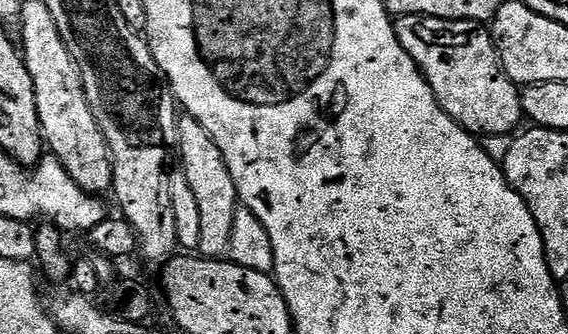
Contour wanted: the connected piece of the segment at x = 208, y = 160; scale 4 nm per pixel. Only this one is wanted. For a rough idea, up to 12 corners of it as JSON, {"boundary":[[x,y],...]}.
{"boundary":[[190,116],[177,154],[201,216],[204,258],[231,249],[241,209],[225,156]]}

